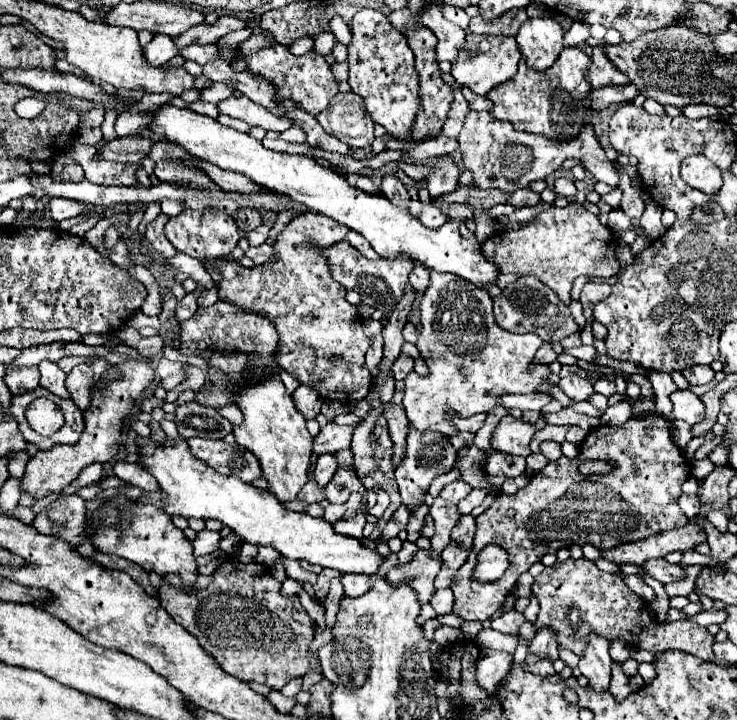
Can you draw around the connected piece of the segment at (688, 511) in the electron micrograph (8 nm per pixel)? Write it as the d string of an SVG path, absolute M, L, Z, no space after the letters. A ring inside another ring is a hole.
M683 494L683 496L679 498L679 506L681 506L683 514L685 514L689 520L693 520L693 518L697 518L697 516L699 516L701 504L699 504L699 498L697 498L695 494L693 494L693 496L687 496L687 494Z

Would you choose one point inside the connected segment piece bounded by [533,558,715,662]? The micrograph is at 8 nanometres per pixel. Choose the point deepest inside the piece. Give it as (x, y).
(576, 598)

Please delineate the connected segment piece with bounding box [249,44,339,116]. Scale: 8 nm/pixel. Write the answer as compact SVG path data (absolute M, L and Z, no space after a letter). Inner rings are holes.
M273 44L269 48L259 50L257 54L249 56L249 70L257 76L269 80L281 98L295 100L303 110L317 116L321 110L325 110L331 102L331 98L339 92L339 85L331 74L331 66L325 62L323 56L315 54L313 50L305 56L293 56L289 48L281 44Z

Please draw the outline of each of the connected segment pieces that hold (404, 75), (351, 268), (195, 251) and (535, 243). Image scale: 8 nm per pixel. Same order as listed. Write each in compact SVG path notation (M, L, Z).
M364 8L357 12L352 20L353 40L349 44L349 86L355 94L365 100L365 108L375 124L381 124L389 136L405 140L413 130L413 120L419 112L419 76L413 64L413 52L403 34L399 34L391 22L378 10Z
M339 240L337 244L331 244L325 250L325 260L329 264L329 272L333 280L337 280L347 290L355 290L361 296L363 304L369 304L385 314L389 314L395 308L395 304L403 298L409 274L415 266L413 262L407 260L407 256L399 256L395 260L385 260L385 258L367 260L347 240Z
M185 210L183 214L179 214L177 218L171 218L165 226L165 236L167 240L179 248L179 252L197 258L197 260L205 260L205 258L221 258L233 252L233 248L239 242L239 228L233 220L233 216L229 216L223 210Z
M571 202L565 208L551 206L529 226L511 232L501 230L481 246L483 256L497 264L501 274L531 274L539 282L545 282L563 304L569 304L569 292L575 278L597 276L607 280L619 272L615 248L617 240L613 238L613 232L605 228L599 218L585 210L579 202Z

